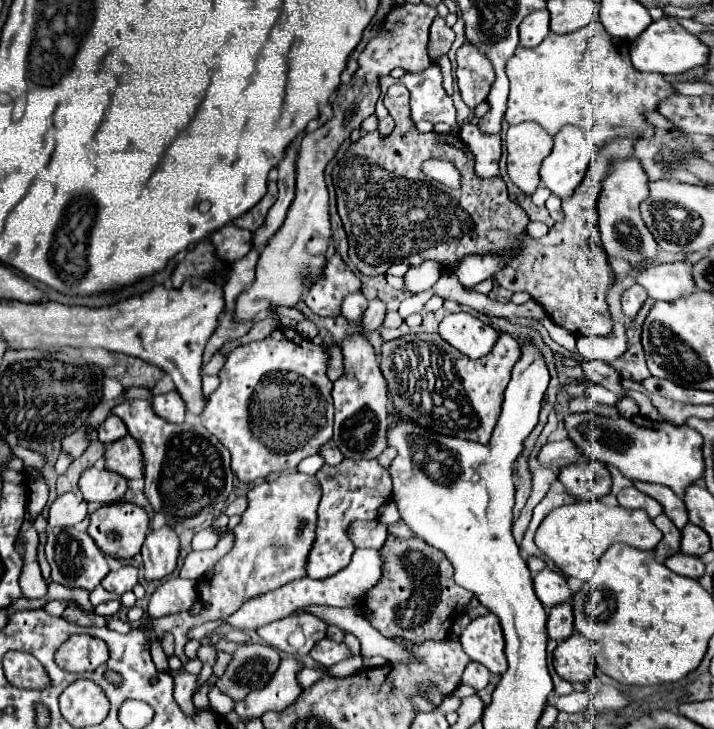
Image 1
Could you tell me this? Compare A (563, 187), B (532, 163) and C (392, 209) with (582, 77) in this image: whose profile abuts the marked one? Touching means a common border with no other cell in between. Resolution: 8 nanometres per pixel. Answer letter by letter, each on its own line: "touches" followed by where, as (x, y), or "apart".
A: touches (580, 130)
B: touches (537, 123)
C: touches (618, 137)

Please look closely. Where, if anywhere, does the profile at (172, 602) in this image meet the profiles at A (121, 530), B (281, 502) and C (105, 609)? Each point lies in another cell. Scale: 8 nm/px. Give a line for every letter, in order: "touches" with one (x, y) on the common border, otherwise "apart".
A: apart
B: touches (168, 614)
C: apart

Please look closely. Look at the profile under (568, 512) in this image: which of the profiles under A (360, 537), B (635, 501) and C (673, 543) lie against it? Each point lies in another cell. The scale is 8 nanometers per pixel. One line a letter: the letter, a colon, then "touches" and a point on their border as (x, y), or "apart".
A: apart
B: touches (634, 509)
C: touches (660, 532)

